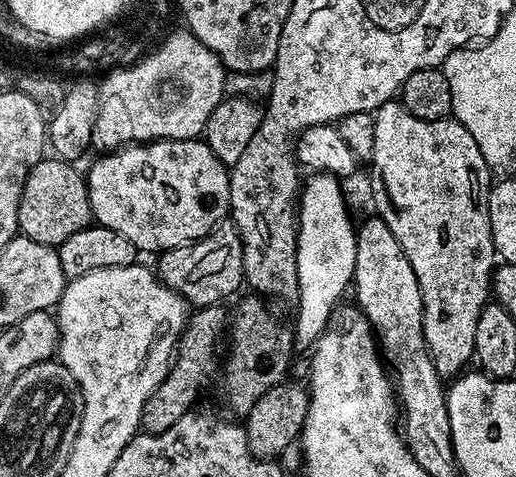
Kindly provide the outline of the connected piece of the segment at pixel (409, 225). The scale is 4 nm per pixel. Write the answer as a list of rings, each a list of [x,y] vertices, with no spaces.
[[[398,100],[386,102],[381,108],[373,111],[373,116],[376,124],[376,148],[368,159],[370,190],[374,193],[375,204],[378,205],[377,213],[388,224],[388,228],[392,228],[392,236],[396,236],[396,240],[400,240],[400,248],[404,248],[404,256],[408,256],[408,264],[412,264],[412,272],[416,272],[416,284],[420,284],[420,296],[422,297],[424,340],[428,352],[432,356],[432,364],[436,368],[439,378],[453,380],[469,367],[466,365],[474,358],[476,323],[479,322],[480,312],[488,304],[488,299],[492,294],[492,275],[496,269],[496,251],[488,220],[492,171],[490,165],[484,160],[480,148],[476,148],[476,140],[472,140],[472,132],[468,132],[468,128],[464,128],[464,124],[460,124],[453,116],[440,120],[420,120],[420,116],[412,116],[412,112],[408,112]]]

